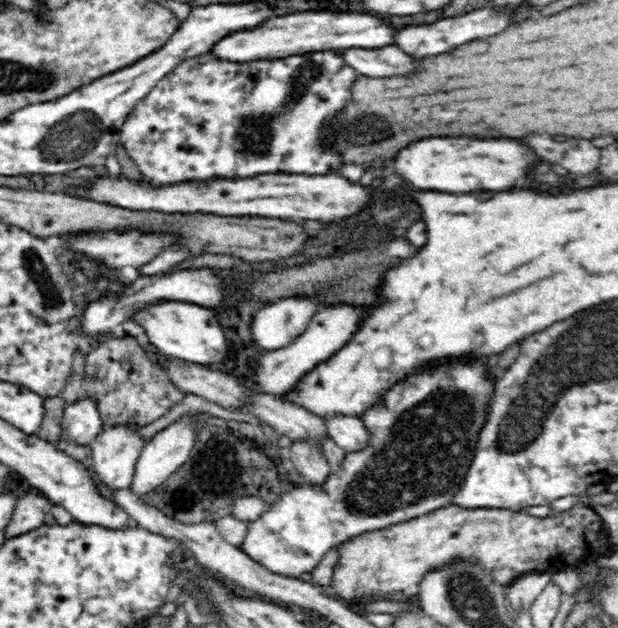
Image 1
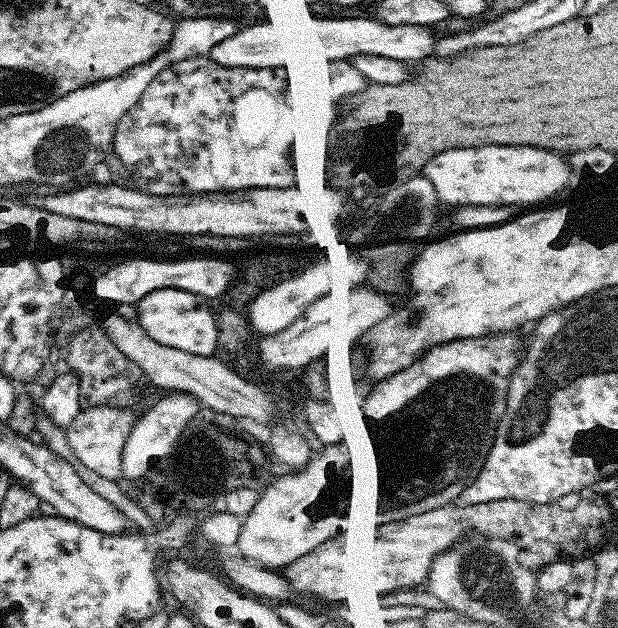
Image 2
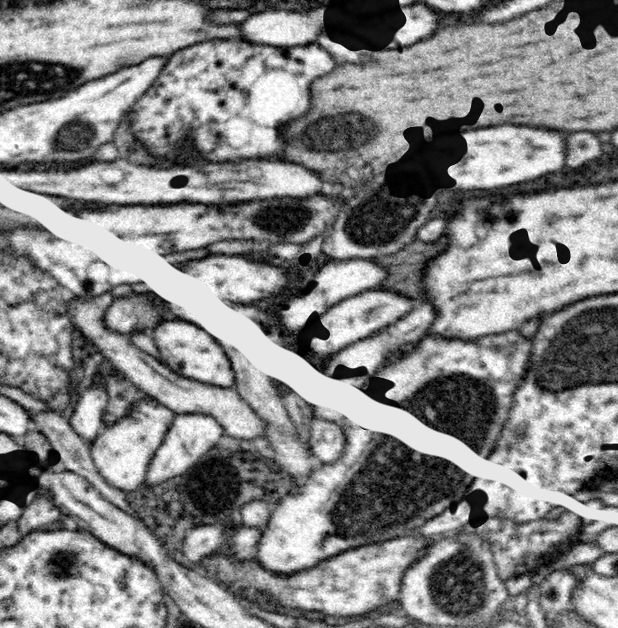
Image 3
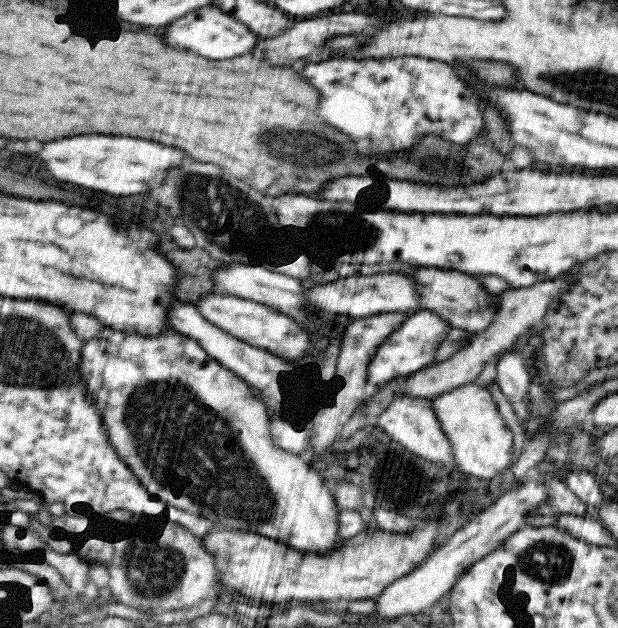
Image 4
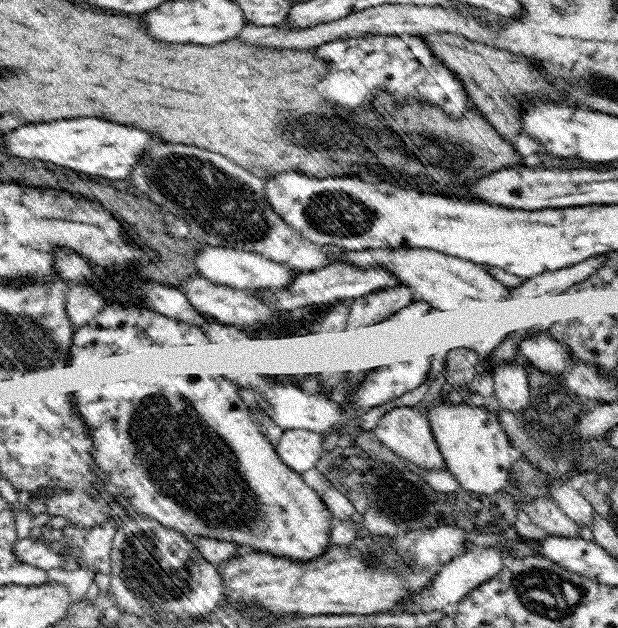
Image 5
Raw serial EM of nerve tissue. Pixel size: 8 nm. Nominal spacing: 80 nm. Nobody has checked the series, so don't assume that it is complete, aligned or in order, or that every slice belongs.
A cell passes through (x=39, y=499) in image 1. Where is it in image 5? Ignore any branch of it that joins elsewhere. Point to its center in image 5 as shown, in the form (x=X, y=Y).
(x=546, y=515)

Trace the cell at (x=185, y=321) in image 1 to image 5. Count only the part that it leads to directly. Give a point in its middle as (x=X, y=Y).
(x=398, y=374)

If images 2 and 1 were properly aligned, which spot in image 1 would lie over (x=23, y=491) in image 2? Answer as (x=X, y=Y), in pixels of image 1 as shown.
(x=42, y=498)

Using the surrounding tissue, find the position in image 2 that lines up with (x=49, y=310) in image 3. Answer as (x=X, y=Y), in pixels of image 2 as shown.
(x=43, y=282)

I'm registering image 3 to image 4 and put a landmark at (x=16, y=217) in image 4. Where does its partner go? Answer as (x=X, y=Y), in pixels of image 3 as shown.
(x=605, y=210)

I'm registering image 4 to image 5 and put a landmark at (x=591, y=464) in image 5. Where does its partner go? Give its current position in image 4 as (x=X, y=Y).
(x=587, y=438)

